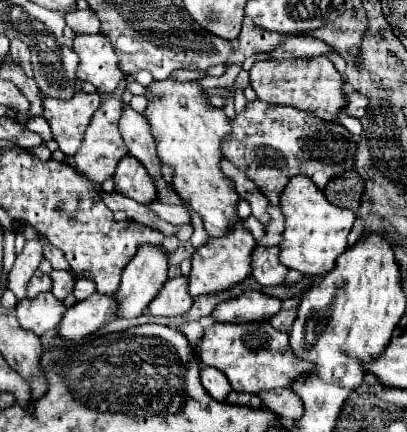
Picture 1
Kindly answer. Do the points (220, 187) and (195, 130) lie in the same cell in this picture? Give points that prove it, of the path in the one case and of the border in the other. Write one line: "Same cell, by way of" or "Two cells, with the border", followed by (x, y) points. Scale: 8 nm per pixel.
Same cell, by way of (195, 153)

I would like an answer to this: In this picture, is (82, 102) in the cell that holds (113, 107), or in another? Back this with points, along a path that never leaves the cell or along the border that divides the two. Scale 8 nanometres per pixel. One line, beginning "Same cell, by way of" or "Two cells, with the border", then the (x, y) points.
Two cells, with the border (74, 156), (81, 148), (86, 130), (89, 128), (98, 106), (102, 103), (103, 97)

